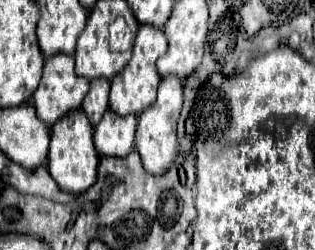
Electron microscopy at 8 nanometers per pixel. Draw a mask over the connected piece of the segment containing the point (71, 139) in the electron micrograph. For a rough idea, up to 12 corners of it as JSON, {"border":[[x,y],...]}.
{"border":[[82,109],[52,127],[48,171],[80,195],[96,181],[98,151]]}

